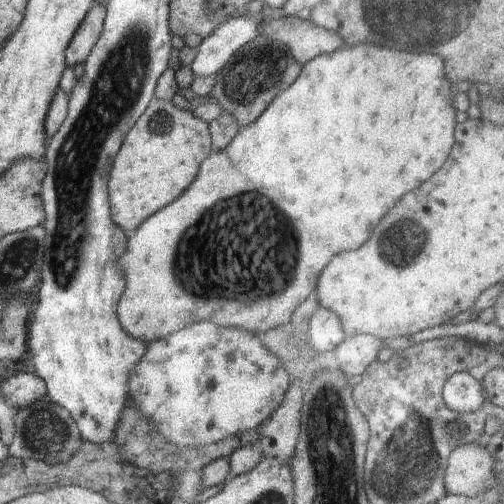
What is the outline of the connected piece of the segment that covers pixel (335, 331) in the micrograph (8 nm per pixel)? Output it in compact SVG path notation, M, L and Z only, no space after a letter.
M318 308L308 324L308 342L316 352L334 350L344 340L340 320L330 311Z

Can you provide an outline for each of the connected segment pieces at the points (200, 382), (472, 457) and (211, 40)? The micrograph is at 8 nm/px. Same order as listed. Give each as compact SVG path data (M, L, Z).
M196 322L174 334L148 342L146 354L130 374L128 395L130 404L156 426L162 437L184 448L234 438L256 429L278 410L288 386L290 380L280 360L262 346L254 334L242 328L220 328L212 322Z
M478 444L457 447L447 459L445 476L443 477L446 494L474 497L498 484L495 459L487 452L487 446L480 448Z
M237 16L220 24L199 44L196 58L190 64L193 74L215 76L234 52L259 36L257 17Z

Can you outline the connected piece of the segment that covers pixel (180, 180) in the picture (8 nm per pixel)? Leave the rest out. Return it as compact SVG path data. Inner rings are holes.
M156 100L150 102L138 122L128 130L120 152L114 158L112 172L110 172L110 208L112 220L125 232L136 230L142 222L157 213L161 208L178 198L198 176L200 165L206 160L211 148L211 134L209 123L197 117L192 110L180 109L169 100Z

